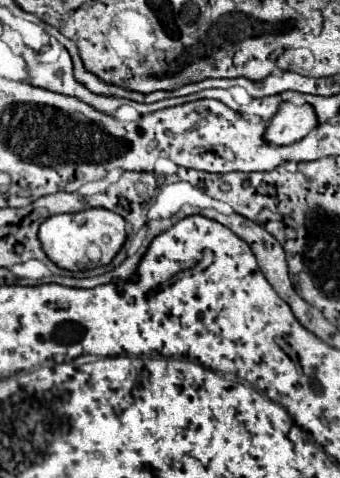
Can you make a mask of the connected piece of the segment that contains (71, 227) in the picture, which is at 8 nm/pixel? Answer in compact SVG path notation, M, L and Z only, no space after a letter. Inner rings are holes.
M87 208L75 214L49 216L39 226L39 242L43 252L51 262L55 262L59 268L65 270L87 270L109 264L125 244L125 238L127 238L125 220L119 214L109 212L105 208ZM93 245L98 246L101 251L99 262L92 262L85 256L85 248Z

